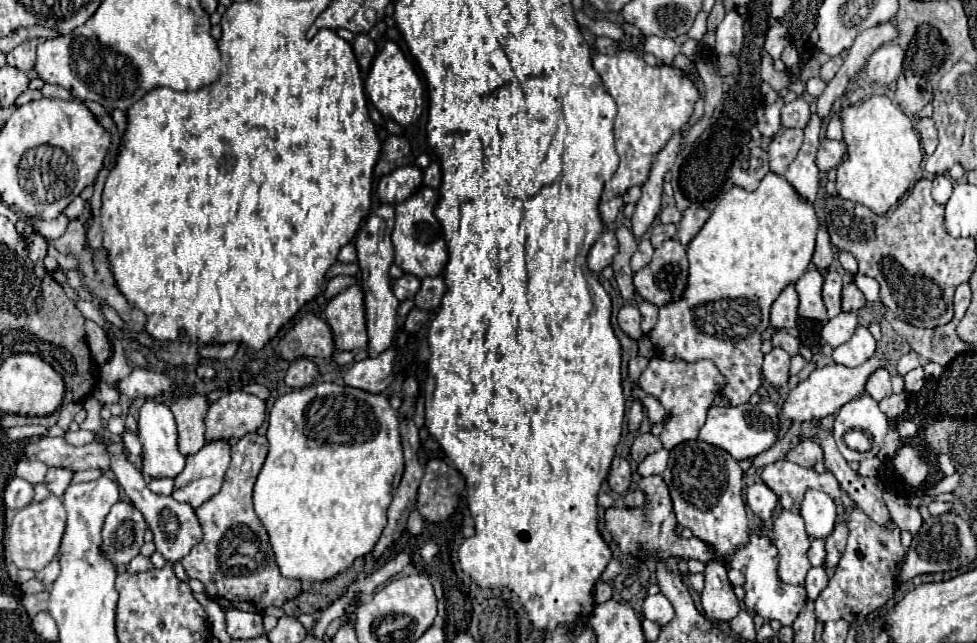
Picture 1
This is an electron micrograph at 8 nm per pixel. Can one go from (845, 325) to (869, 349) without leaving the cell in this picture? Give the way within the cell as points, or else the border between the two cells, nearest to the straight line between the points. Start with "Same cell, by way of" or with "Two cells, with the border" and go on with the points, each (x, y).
Two cells, with the border (832, 349), (847, 343), (858, 326)

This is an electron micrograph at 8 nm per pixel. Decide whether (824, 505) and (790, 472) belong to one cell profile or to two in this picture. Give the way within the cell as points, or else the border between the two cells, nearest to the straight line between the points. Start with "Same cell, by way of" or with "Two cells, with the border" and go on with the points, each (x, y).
Two cells, with the border (800, 512), (803, 497), (811, 489), (824, 491), (829, 497), (838, 501)

